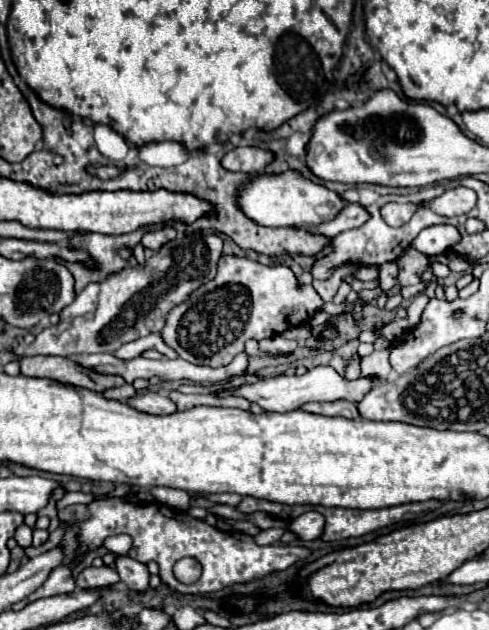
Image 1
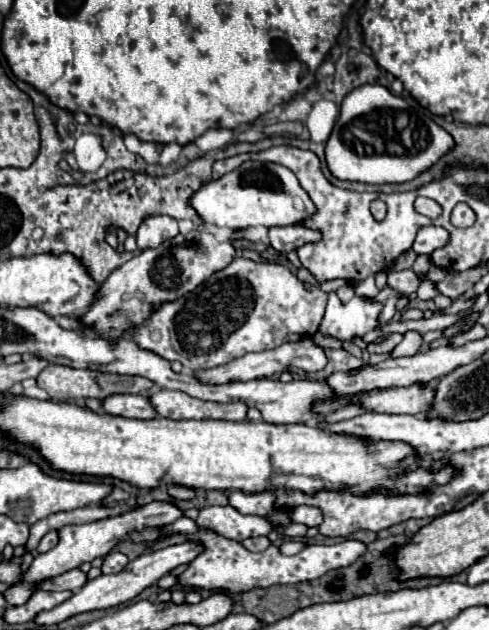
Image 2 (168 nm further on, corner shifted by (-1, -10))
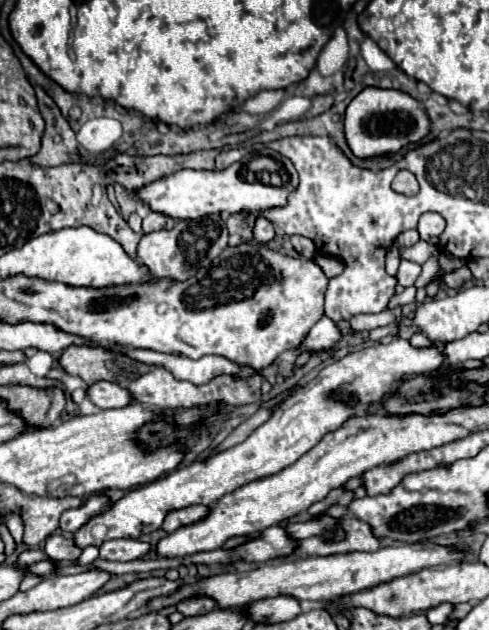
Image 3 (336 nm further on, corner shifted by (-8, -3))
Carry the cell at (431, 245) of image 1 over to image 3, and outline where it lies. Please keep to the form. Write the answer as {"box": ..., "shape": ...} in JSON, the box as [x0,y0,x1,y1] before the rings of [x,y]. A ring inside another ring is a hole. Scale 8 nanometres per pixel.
{"box":[418,212,446,240],"shape":[[[426,212],[420,216],[418,222],[418,232],[422,240],[432,240],[438,238],[446,228],[446,220],[442,220],[442,216],[438,216],[436,212]]]}

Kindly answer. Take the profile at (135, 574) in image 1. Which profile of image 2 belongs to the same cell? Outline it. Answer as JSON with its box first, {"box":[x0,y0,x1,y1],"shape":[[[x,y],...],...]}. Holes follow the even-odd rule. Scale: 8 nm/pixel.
{"box":[101,553,129,573],"shape":[[[109,553],[109,555],[103,557],[101,571],[103,573],[115,573],[115,571],[121,571],[127,563],[129,563],[127,555],[123,555],[123,553]]]}

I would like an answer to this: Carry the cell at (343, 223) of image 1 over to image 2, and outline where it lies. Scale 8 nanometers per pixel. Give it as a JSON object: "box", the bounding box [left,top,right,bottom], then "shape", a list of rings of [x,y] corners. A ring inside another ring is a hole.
{"box":[269,227,321,253],"shape":[[[271,227],[269,229],[269,245],[277,249],[279,253],[289,253],[301,247],[303,243],[313,243],[319,241],[321,235],[311,229],[303,227]]]}

